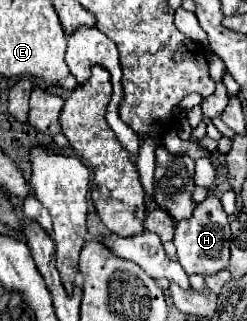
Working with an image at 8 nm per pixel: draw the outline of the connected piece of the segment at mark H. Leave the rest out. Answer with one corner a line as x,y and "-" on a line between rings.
207,196
201,204
197,204
193,216
189,220
183,220
175,226
175,248
179,256
179,264
183,270
191,274
201,274
201,276
213,276
221,270
227,268
229,264
229,218
223,210
223,204
215,196

